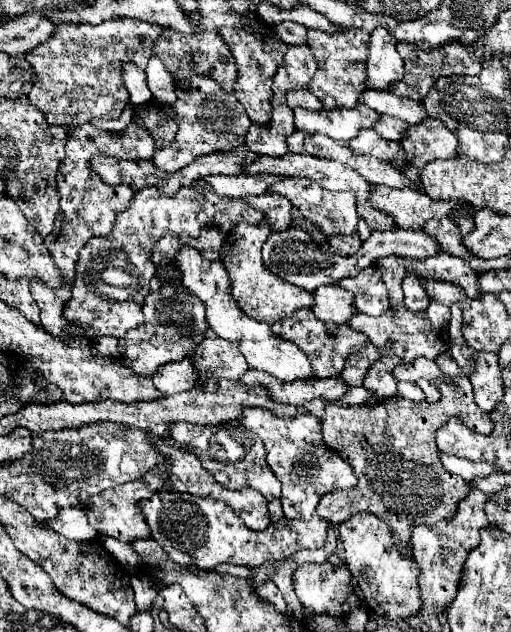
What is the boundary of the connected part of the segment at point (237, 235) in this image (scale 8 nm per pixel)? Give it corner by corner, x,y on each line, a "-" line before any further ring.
266,221
258,225
236,223
234,229
228,233
226,243
222,245
222,265
228,269
228,275
232,279
232,295
236,297
242,311
258,321
266,321
272,325
278,319
286,319
286,315
290,315
296,309
314,307
314,293
280,279
264,267
260,249
270,233
272,227

